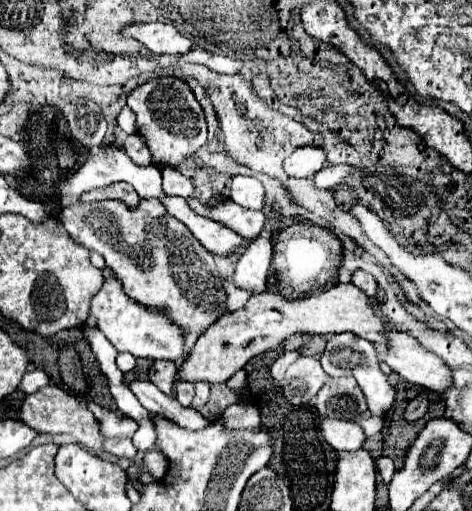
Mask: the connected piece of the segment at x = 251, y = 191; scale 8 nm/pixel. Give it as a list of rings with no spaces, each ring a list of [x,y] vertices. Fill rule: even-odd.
[[[235,176],[229,186],[231,200],[249,210],[265,208],[265,186],[253,176]]]

